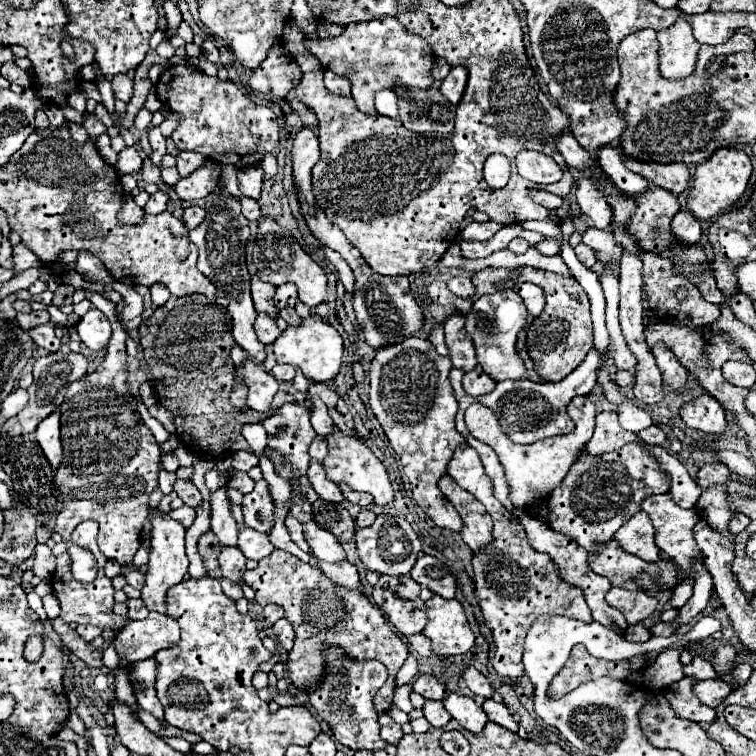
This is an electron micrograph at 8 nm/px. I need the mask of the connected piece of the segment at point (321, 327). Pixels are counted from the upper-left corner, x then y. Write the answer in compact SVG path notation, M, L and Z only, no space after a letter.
M312 314L308 318L304 318L300 322L300 326L288 326L272 344L272 350L276 354L276 360L280 364L292 364L298 366L304 376L308 380L316 380L316 382L328 382L332 380L338 370L340 370L340 362L342 362L342 338L336 332L336 328L332 328L328 322L324 322L318 314Z

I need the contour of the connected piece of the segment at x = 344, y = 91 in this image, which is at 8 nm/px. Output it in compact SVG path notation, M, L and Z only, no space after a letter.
M326 70L326 72L324 72L324 82L326 82L326 88L328 88L332 94L350 96L350 80L348 80L348 76L338 76L338 74Z

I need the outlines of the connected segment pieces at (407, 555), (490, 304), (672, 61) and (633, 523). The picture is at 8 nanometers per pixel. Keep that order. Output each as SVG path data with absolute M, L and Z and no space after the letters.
M378 514L376 520L368 528L358 528L356 530L356 548L358 548L358 556L360 556L362 564L368 570L374 570L378 574L388 574L388 576L408 574L410 568L414 566L418 554L422 552L420 538L416 536L410 522L402 516L392 516L392 514Z
M514 290L486 294L472 304L472 310L466 314L464 328L474 342L478 364L486 374L520 374L522 380L526 378L526 372L528 372L526 364L522 356L516 352L518 334L526 324L526 316L528 316L526 306Z
M676 20L670 28L664 28L658 32L658 70L660 74L664 74L664 78L668 80L682 80L688 78L694 72L694 64L696 64L696 56L700 50L700 42L694 38L692 28L686 20Z
M640 510L636 516L632 516L618 532L616 532L616 540L620 542L620 546L642 558L642 560L648 560L648 562L656 562L660 558L664 558L660 554L660 548L656 546L654 542L654 526L648 518L648 514L644 510Z

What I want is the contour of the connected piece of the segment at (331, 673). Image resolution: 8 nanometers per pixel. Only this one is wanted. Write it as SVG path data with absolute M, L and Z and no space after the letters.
M324 646L324 674L320 682L308 688L310 704L316 712L330 724L334 738L352 748L352 750L376 750L384 748L386 742L380 738L380 724L378 712L374 710L374 694L386 680L386 668L378 660L352 660L348 654L338 646Z

